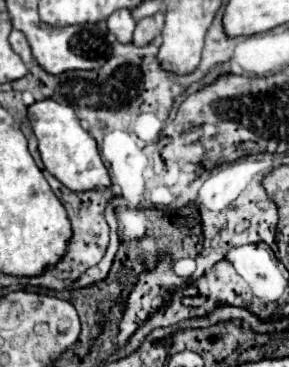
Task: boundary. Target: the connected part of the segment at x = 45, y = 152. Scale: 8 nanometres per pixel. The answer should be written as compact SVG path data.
M42 99L28 107L28 119L30 119L32 131L38 139L38 151L40 151L44 167L62 185L66 185L72 191L88 191L92 187L110 185L110 177L98 155L96 141L90 137L88 131L84 131L80 127L80 121L74 115L72 107L60 105L52 99Z

